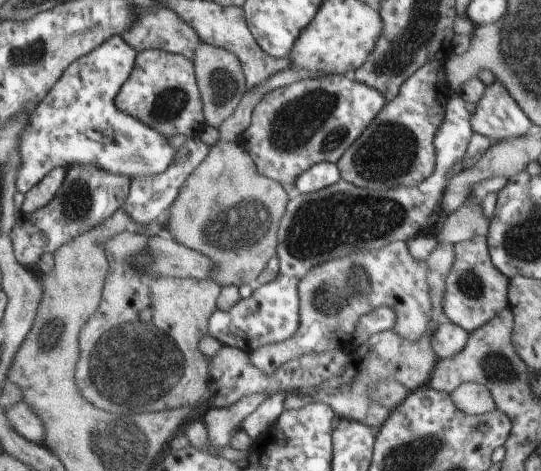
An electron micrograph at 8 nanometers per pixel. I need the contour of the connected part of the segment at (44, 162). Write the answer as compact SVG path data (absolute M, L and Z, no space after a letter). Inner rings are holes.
M115 35L98 50L81 58L67 69L62 79L47 98L31 115L31 123L21 135L21 169L17 173L18 192L27 194L46 179L56 168L69 169L74 165L97 167L113 175L123 175L129 179L147 179L161 175L174 165L178 149L171 147L167 135L146 125L142 120L123 112L117 104L119 91L130 81L134 74L138 52L120 35Z

